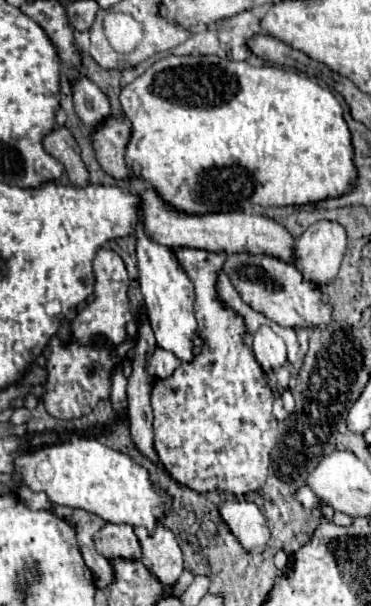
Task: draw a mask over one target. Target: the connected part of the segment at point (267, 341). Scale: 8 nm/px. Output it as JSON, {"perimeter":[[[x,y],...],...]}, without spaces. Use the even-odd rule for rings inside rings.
{"perimeter":[[[262,325],[254,333],[252,349],[266,375],[274,375],[274,371],[278,371],[286,363],[286,345],[268,325]]]}

